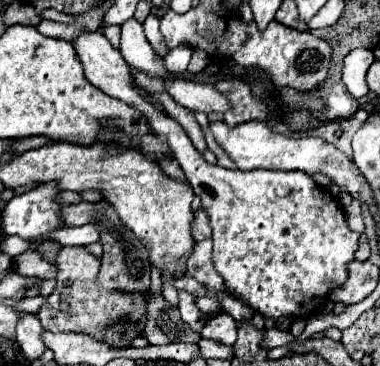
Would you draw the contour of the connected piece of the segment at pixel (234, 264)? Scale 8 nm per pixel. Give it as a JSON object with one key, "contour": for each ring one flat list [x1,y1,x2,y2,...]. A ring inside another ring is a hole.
{"contour":[[81,31,77,41,73,41,77,57,85,69,85,77,89,83,99,87,111,97,125,101,127,105,137,107,147,119,149,125,157,135,165,135,167,143,179,161,185,177,189,179,193,193,201,197,203,209,209,213,211,229,213,229,213,259,215,269,223,275,225,285,235,291,239,299,251,305,255,311,263,313,265,317,279,319,279,317,311,317,317,313,319,305,323,303,327,291,339,283,345,283,347,277,347,263,353,261,357,251,359,233,351,231,345,223,343,207,339,201,321,185,317,185,307,173,303,171,241,171,241,169,223,169,219,165,209,165,201,153,193,147,191,139,183,131,183,127,165,115,163,111,155,109,147,103,137,91,135,81,131,77,131,67,125,63,123,55,111,47,107,37,101,31]]}

